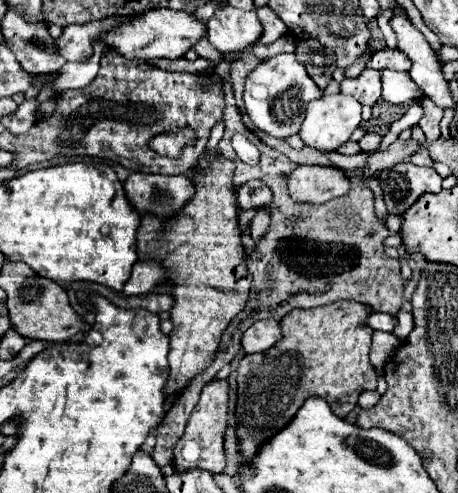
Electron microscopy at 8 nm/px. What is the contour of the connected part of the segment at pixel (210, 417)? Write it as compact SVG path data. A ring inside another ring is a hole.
M212 380L204 386L204 392L192 410L184 436L174 446L174 468L176 472L186 472L190 468L200 468L210 474L220 474L226 466L224 460L224 430L228 420L228 382L226 380Z

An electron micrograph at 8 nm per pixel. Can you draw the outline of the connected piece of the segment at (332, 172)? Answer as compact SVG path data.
M296 166L288 178L288 194L300 204L324 204L348 190L348 178L332 166Z

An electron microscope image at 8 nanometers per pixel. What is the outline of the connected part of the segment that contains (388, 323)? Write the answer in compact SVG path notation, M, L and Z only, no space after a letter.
M372 312L372 314L366 318L366 326L370 326L372 330L392 332L396 324L398 324L398 320L396 320L394 316L388 316L388 314L380 314L380 312Z

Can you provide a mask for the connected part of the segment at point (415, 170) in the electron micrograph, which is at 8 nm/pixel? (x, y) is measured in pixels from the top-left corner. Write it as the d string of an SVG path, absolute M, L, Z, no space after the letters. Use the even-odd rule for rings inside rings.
M410 162L380 172L378 180L384 190L388 212L396 216L402 216L422 194L442 190L442 178L434 168L420 168Z

